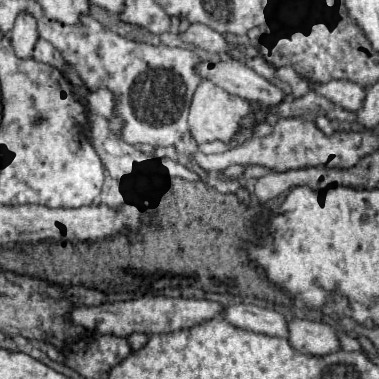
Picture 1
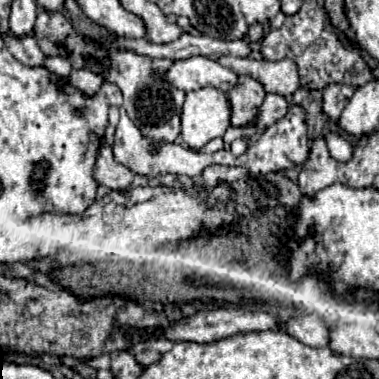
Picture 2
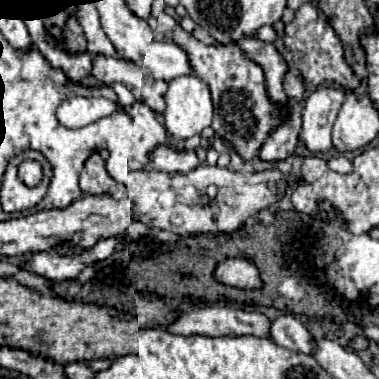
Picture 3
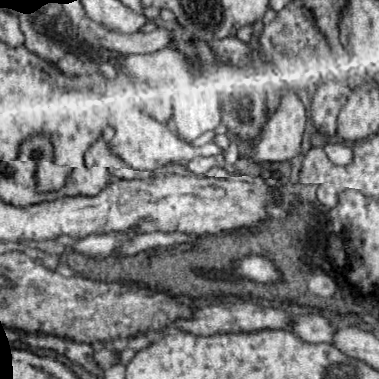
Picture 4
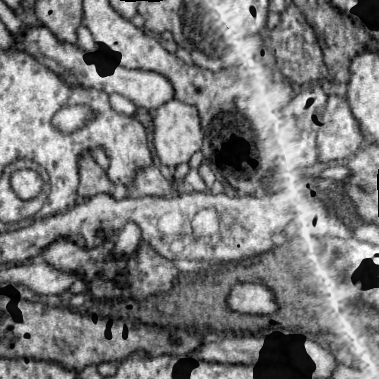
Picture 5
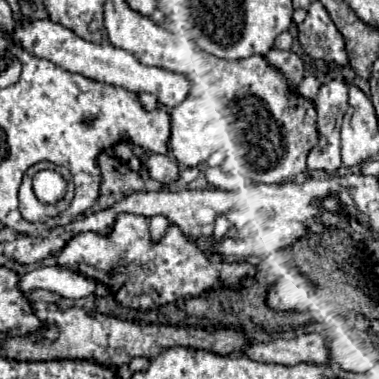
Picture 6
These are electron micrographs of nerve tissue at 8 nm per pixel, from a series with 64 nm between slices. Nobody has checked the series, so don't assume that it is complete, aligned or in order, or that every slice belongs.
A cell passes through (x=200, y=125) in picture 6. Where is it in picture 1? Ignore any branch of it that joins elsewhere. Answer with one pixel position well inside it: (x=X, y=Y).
(x=215, y=116)

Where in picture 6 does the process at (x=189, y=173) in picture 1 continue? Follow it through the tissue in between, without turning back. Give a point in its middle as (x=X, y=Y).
(x=116, y=177)

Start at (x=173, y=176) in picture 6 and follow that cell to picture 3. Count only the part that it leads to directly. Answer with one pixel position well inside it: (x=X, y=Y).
(x=163, y=160)

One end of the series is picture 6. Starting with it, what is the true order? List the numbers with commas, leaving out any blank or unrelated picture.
6, 5, 3, 4, 2, 1

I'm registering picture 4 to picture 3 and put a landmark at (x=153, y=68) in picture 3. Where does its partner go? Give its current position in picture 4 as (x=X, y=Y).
(x=140, y=74)

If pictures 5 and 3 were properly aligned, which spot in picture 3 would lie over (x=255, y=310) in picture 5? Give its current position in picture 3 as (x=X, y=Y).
(x=250, y=287)

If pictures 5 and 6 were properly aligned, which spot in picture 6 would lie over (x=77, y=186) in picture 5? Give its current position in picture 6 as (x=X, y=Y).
(x=102, y=187)

